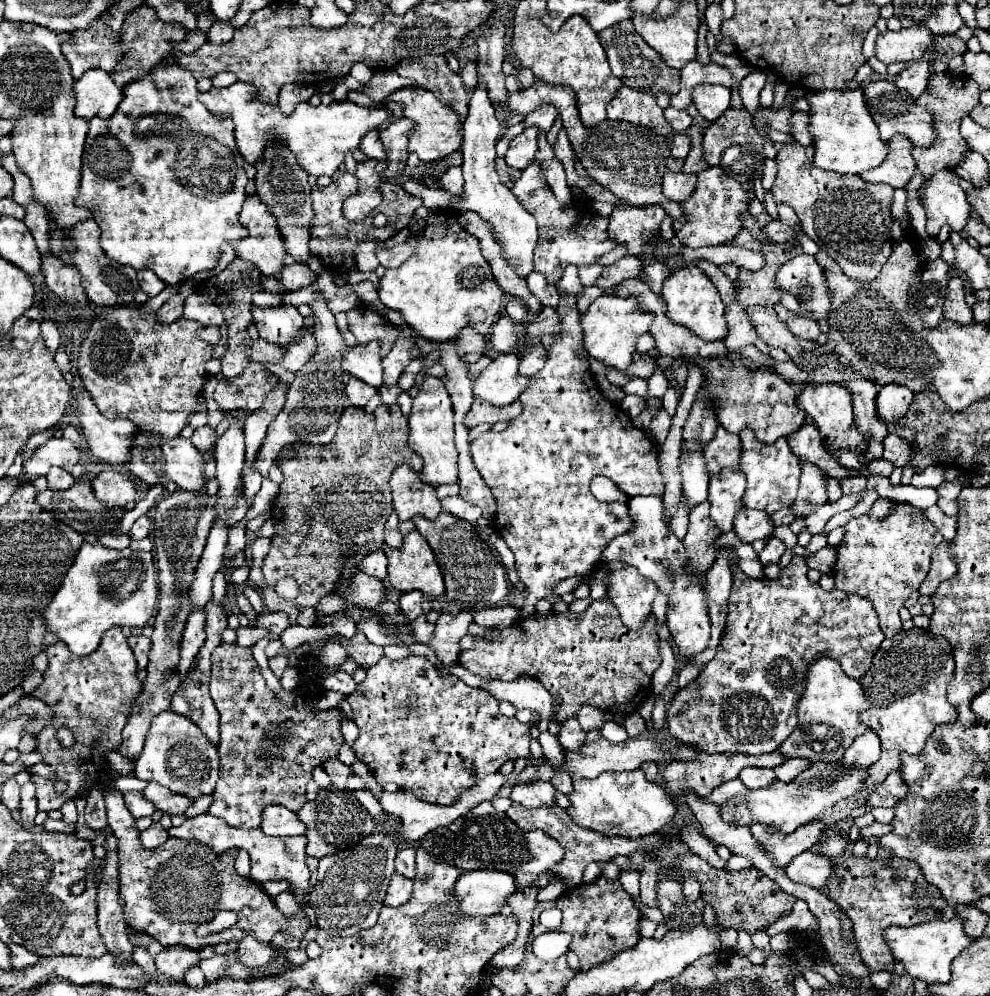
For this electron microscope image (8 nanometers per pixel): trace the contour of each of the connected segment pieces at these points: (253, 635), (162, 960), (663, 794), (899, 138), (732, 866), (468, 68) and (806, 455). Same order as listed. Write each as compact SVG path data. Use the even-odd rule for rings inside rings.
M239 627L235 630L237 636L237 644L243 647L252 647L259 639L269 635L271 632L269 629L256 629L255 627Z
M165 947L157 957L155 957L157 969L165 971L167 975L173 975L177 979L183 979L185 971L193 965L199 965L199 953L189 951L185 947Z
M623 771L623 773L605 773L597 779L573 779L573 793L569 795L571 807L567 813L579 827L597 831L605 837L645 837L655 835L671 823L677 813L677 803L673 797L657 783L651 783L643 777L643 771Z
M893 135L887 145L889 153L885 157L885 163L861 173L859 177L869 183L889 183L893 187L905 187L915 171L911 157L913 145L909 143L909 139L905 139L905 135Z
M733 854L728 861L728 866L725 871L739 871L741 869L749 867L752 867L752 865L747 858Z
M465 63L461 69L461 79L467 89L473 89L477 85L477 65L475 63Z
M805 423L799 431L795 431L793 435L789 435L787 441L789 441L791 451L801 461L807 461L807 463L817 465L823 471L825 477L835 477L839 481L839 479L845 479L845 477L855 475L855 471L841 467L827 453L827 449L823 447L823 443L819 443L819 431L817 431L817 427L813 423Z

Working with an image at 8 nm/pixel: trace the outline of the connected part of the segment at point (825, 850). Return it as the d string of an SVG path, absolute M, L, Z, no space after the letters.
M835 833L835 835L827 835L825 843L817 843L817 847L813 847L813 849L817 853L821 853L821 855L829 855L831 859L837 859L837 857L843 855L845 847L847 847L845 837L839 835L839 833Z

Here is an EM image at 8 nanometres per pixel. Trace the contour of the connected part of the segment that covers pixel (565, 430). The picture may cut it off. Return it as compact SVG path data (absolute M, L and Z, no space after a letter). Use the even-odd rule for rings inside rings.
M563 295L559 305L557 305L557 313L561 315L561 323L563 323L563 329L561 329L561 335L553 337L553 345L549 349L549 359L545 363L545 367L533 377L529 379L529 387L523 391L521 395L521 403L523 403L523 413L513 419L513 423L509 423L509 427L501 433L483 433L479 435L473 445L471 445L471 455L473 455L473 463L479 471L479 475L483 477L483 481L487 483L487 487L491 489L495 501L497 501L497 513L495 513L495 531L505 539L507 547L513 551L515 555L515 571L519 573L519 579L525 583L525 605L523 609L519 611L523 617L525 615L531 615L533 613L533 607L537 603L537 599L545 599L549 595L553 595L553 587L567 579L567 577L573 577L573 575L583 575L583 573L591 573L595 567L597 567L597 559L601 559L601 549L607 547L607 543L611 539L615 539L617 535L623 535L625 531L631 531L633 523L629 519L629 513L627 513L627 503L601 503L597 501L591 491L589 491L589 483L595 475L605 475L609 477L627 497L635 497L635 495L663 495L663 481L661 481L661 473L659 473L659 465L657 465L657 443L641 429L637 429L631 419L623 413L619 413L615 409L615 405L607 399L601 397L601 390L598 388L595 379L589 368L589 357L585 353L579 351L579 347L583 345L583 333L581 333L581 325L579 325L579 309L577 309L577 297L575 295Z

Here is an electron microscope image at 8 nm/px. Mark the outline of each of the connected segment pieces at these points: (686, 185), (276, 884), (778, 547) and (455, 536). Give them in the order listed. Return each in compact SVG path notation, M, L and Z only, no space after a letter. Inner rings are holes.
M665 171L665 175L663 175L663 193L665 193L669 199L685 201L685 199L689 199L691 193L695 191L695 183L697 183L697 175Z
M267 881L267 883L263 883L261 887L263 887L263 891L267 891L271 897L277 897L279 893L291 889L291 885L289 885L287 881Z
M771 537L765 545L765 549L759 553L759 559L763 565L769 565L769 563L777 563L783 553L785 553L785 545L779 539Z
M441 513L437 519L429 521L425 517L413 517L417 531L429 541L437 563L445 577L449 601L457 601L465 611L479 611L487 607L497 607L509 593L507 569L501 563L501 555L479 537L475 525L463 519L453 519L453 515Z

